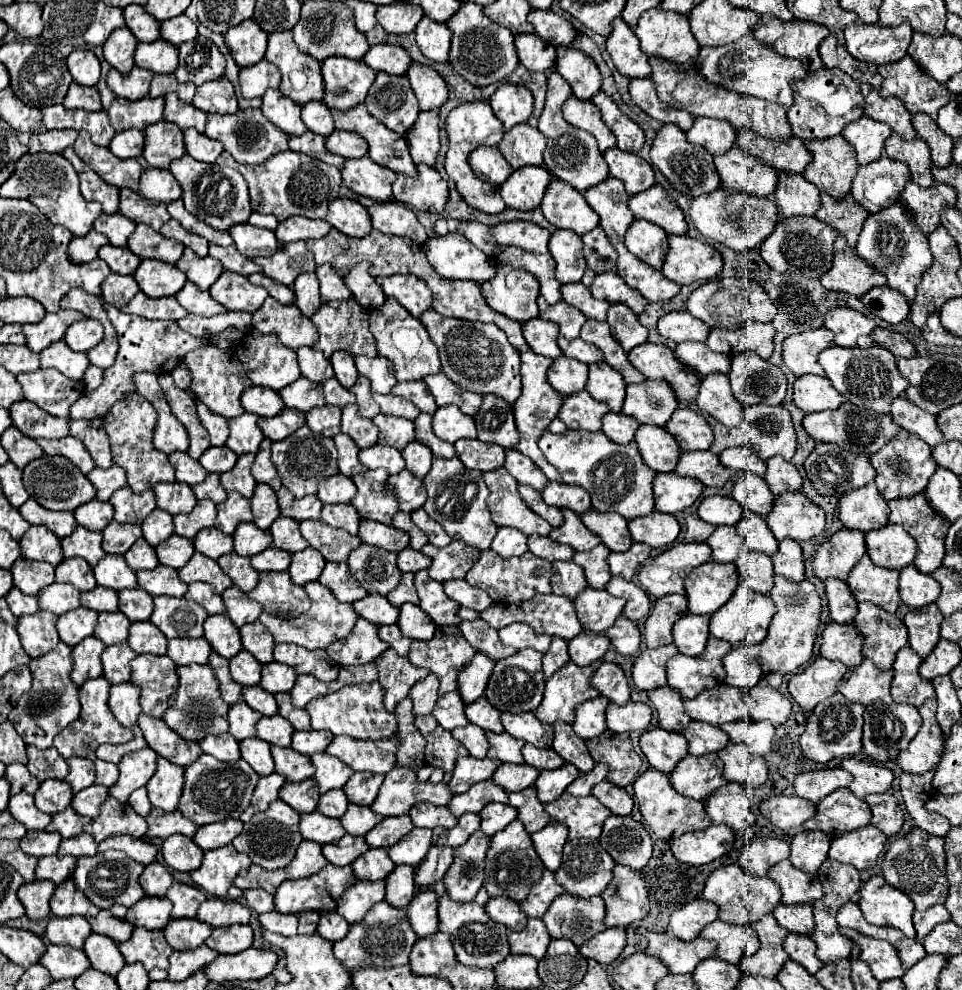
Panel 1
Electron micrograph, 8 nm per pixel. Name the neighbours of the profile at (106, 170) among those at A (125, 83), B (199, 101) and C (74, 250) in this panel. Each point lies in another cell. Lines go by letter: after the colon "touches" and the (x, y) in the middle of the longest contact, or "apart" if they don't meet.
A: apart
B: apart
C: apart

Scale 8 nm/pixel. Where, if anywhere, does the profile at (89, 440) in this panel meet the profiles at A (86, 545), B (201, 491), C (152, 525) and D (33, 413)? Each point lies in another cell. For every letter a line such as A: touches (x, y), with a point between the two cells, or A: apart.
A: apart
B: apart
C: apart
D: touches (68, 426)

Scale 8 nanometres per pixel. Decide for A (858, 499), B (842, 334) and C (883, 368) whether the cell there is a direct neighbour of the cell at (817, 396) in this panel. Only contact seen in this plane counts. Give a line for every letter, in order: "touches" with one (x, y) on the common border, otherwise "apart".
A: apart
B: apart
C: touches (834, 387)

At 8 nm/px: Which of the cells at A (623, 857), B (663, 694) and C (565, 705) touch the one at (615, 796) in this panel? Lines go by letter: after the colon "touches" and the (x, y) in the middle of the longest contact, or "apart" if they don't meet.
A: touches (621, 816)
B: apart
C: apart

